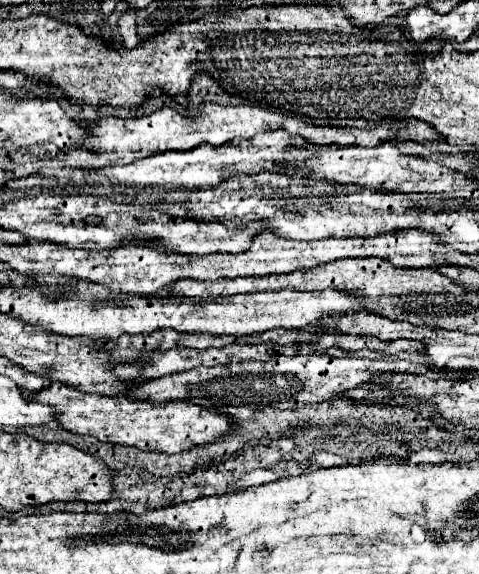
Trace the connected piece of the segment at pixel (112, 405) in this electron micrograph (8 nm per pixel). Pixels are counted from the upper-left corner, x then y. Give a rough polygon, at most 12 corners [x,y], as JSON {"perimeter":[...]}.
{"perimeter":[[58,382],[64,430],[178,454],[234,428],[186,400],[150,404]]}

